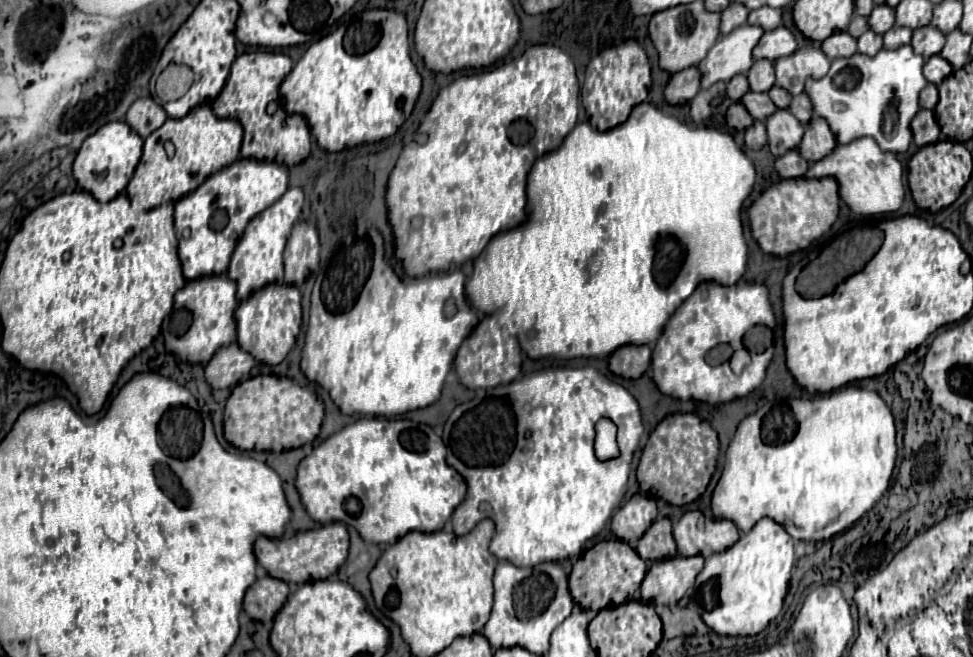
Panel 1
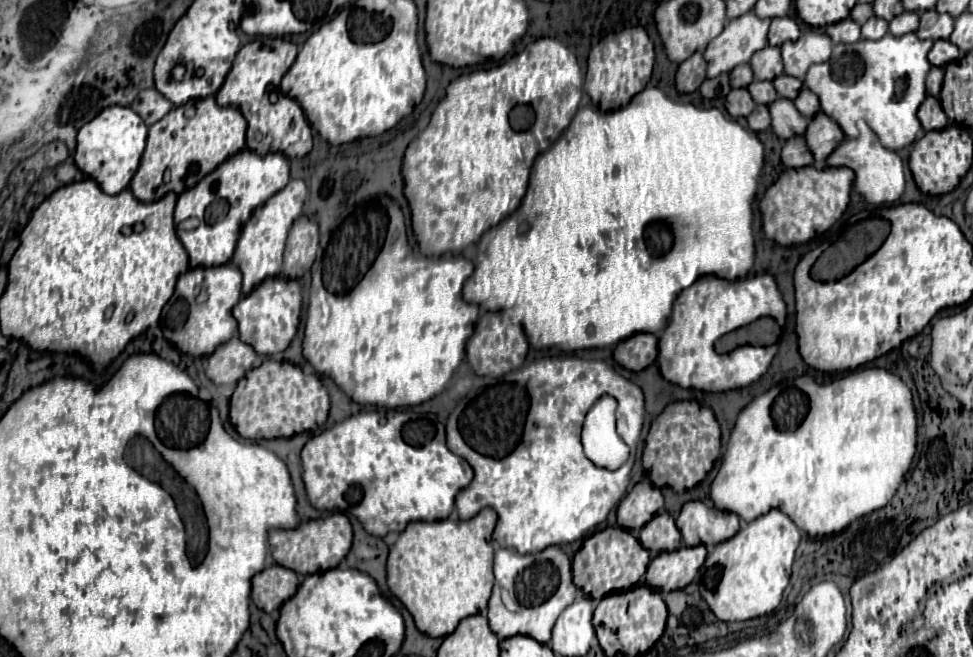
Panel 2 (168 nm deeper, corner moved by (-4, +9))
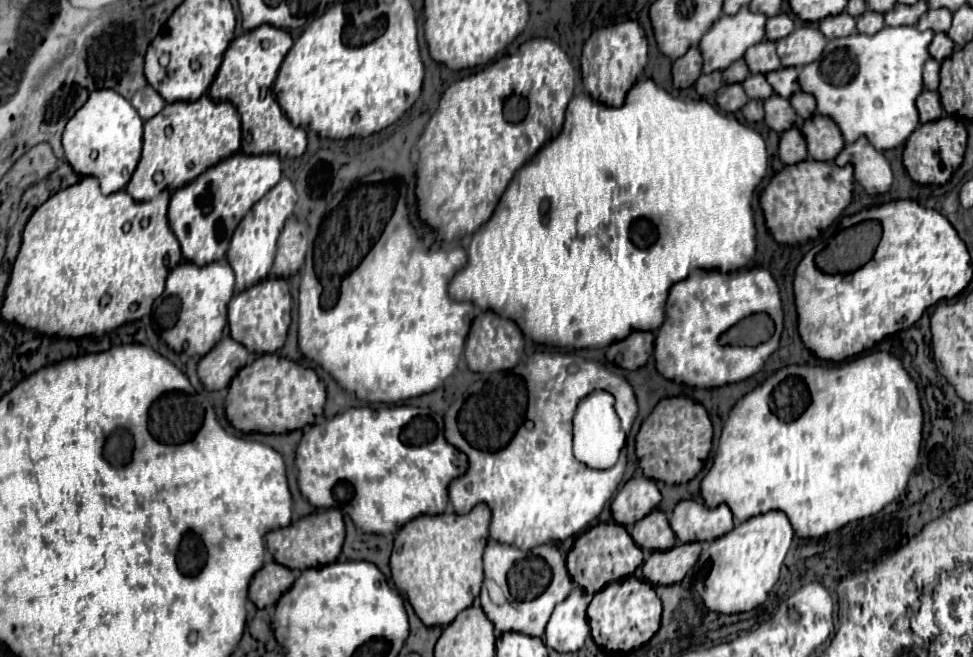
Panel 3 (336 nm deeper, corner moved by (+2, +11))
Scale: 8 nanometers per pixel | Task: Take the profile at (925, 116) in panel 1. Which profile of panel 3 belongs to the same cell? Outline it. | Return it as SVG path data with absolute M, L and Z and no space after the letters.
M922 91L916 99L916 107L920 113L920 123L936 121L944 115L944 109L940 105L940 95L936 91Z

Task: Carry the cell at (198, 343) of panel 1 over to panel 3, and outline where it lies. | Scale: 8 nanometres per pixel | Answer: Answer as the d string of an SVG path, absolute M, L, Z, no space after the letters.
M222 259L210 265L198 267L190 261L184 261L172 269L166 279L164 293L154 303L154 323L160 337L176 351L186 351L188 355L206 355L222 337L226 327L226 305L234 295L235 274Z

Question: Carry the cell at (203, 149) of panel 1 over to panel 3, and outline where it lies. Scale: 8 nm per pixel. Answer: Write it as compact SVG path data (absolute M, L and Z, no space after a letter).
M202 95L194 103L184 103L184 101L168 103L156 117L152 117L144 123L142 157L140 157L140 163L138 163L126 191L136 201L150 201L164 189L174 193L176 189L180 189L188 181L196 179L200 173L204 173L206 169L210 169L218 161L240 151L240 141L242 141L240 119L238 119L238 113L230 101L214 101L210 95Z

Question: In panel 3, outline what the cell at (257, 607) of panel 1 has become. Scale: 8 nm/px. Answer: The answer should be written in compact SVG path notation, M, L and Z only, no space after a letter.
M266 563L252 579L248 597L258 609L274 605L294 583L294 573L280 563Z

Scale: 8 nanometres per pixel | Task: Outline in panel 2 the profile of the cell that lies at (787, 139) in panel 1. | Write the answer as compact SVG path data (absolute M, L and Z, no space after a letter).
M776 99L770 105L770 115L772 115L772 129L780 139L790 139L794 135L804 135L808 127L808 119L800 115L800 111L794 107L790 99Z

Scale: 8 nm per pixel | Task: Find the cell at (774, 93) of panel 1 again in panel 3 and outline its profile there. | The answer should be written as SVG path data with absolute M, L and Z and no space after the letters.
M780 67L772 73L768 73L766 77L768 77L768 83L772 85L772 89L784 99L792 97L792 93L796 93L800 89L798 87L798 69L796 67Z

